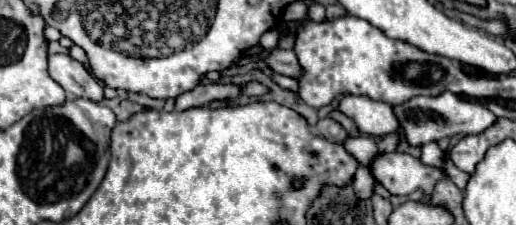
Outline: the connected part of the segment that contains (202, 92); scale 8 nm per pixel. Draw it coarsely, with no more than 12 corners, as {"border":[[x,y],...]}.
{"border":[[198,85],[176,97],[176,111],[234,99],[238,85]]}

